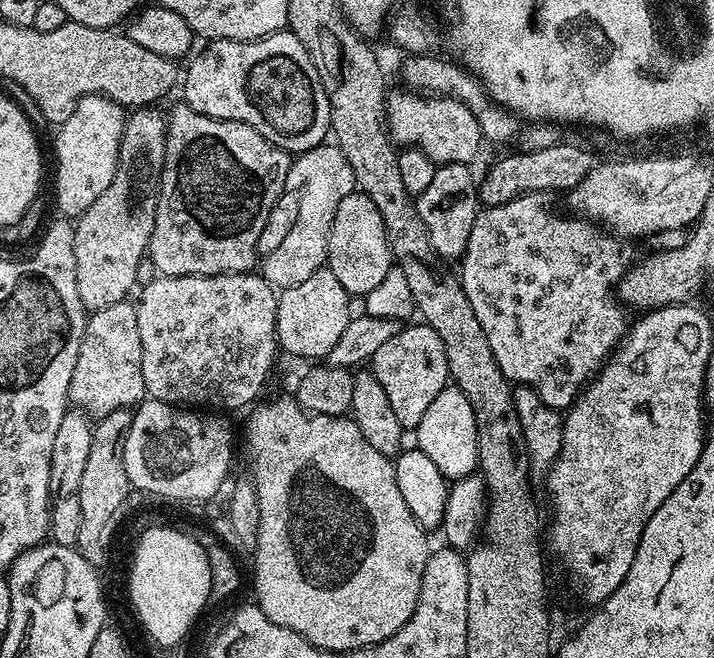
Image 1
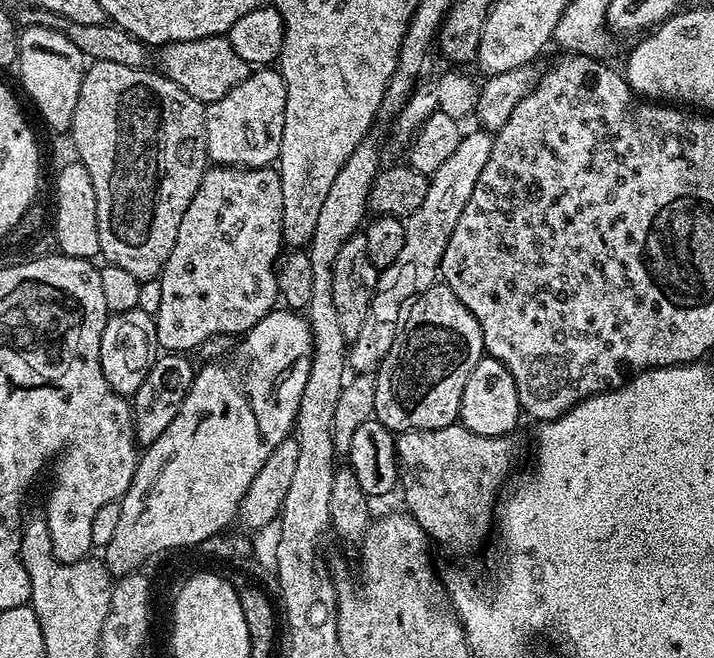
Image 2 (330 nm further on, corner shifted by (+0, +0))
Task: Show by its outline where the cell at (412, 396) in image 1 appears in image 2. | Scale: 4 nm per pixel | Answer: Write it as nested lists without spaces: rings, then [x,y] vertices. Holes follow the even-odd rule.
[[[443,282],[431,284],[414,302],[394,346],[375,373],[374,416],[393,434],[438,430],[460,419],[462,390],[474,366],[485,355],[478,318],[458,302],[458,294]]]

